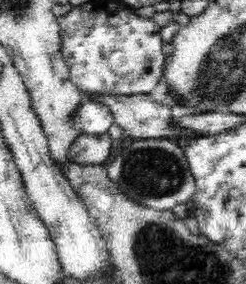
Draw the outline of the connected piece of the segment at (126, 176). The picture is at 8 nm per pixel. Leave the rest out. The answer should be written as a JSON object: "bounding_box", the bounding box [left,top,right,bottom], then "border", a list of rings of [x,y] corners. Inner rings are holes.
{"bounding_box":[107,139,196,210],"border":[[[137,139],[127,145],[107,167],[107,174],[129,198],[151,208],[171,210],[190,201],[196,193],[196,180],[179,145],[165,139]]]}

